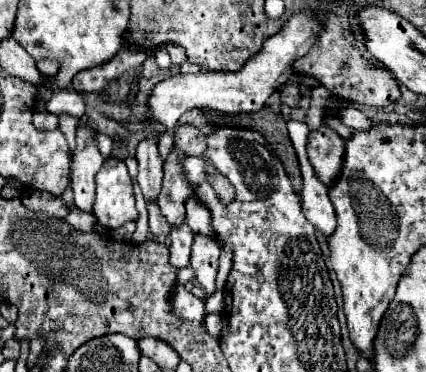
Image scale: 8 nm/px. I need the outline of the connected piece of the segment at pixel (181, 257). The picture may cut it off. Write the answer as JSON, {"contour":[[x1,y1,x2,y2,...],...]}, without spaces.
{"contour":[[182,223,180,227,172,227,172,233,170,233,170,265,188,267,192,239,194,239,194,235,186,223]]}

